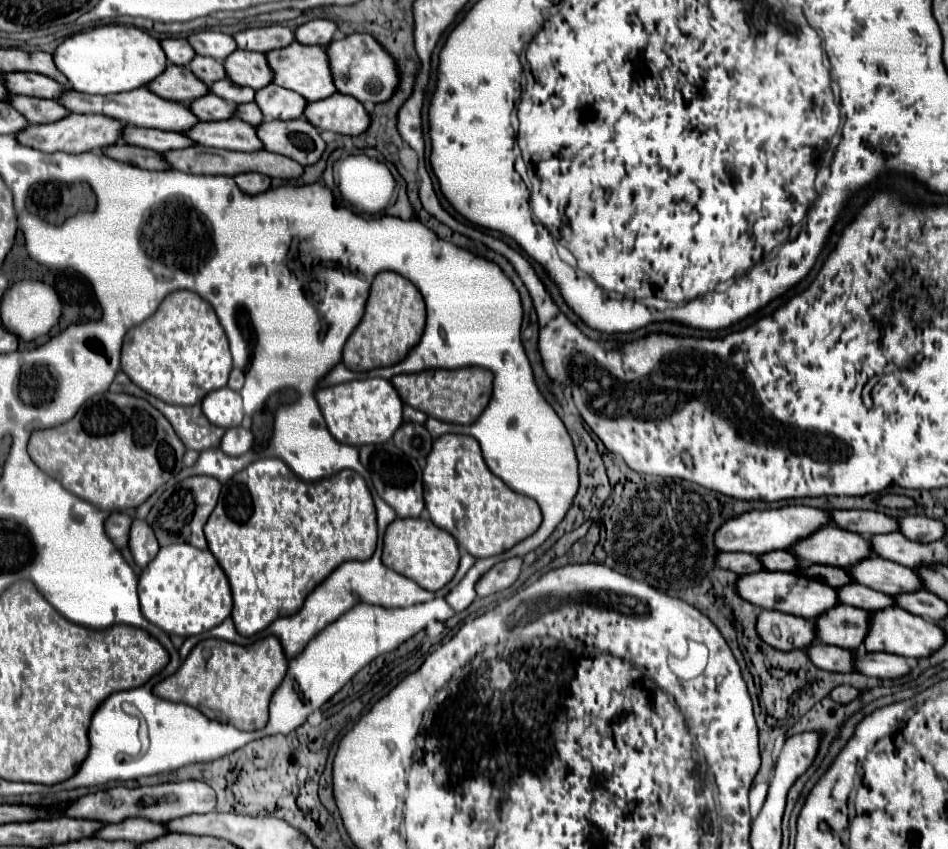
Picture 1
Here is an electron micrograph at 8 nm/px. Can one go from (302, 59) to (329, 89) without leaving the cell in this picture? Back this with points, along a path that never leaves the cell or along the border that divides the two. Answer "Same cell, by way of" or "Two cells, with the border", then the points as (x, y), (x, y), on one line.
Same cell, by way of (324, 76)

